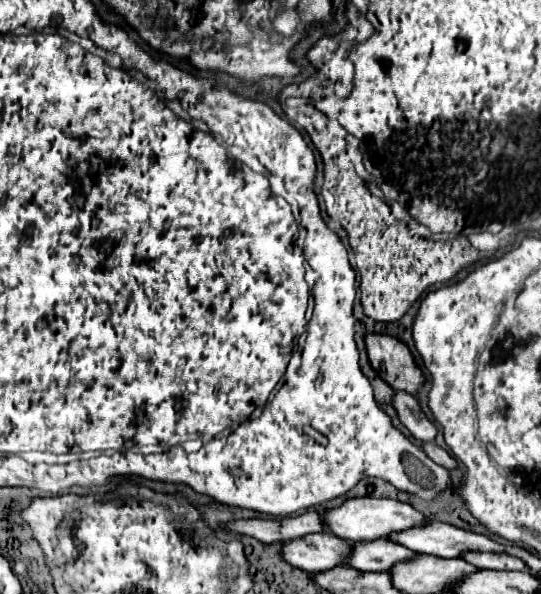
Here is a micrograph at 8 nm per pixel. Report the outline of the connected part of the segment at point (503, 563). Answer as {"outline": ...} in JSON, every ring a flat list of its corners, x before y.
{"outline":[[469,552,463,556,463,560,475,564,479,570,523,570,525,564,519,558,503,556,503,554,491,554,491,552]]}

